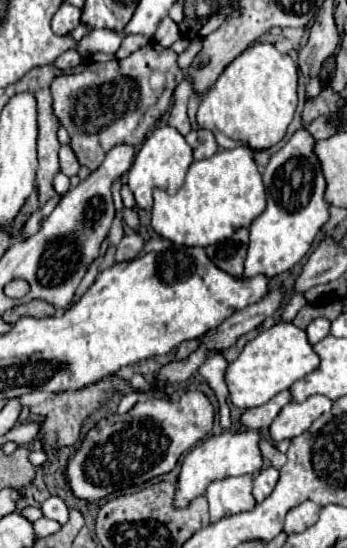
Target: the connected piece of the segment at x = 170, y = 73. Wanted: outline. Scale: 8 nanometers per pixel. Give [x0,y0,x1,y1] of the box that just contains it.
[51,42,183,170]

